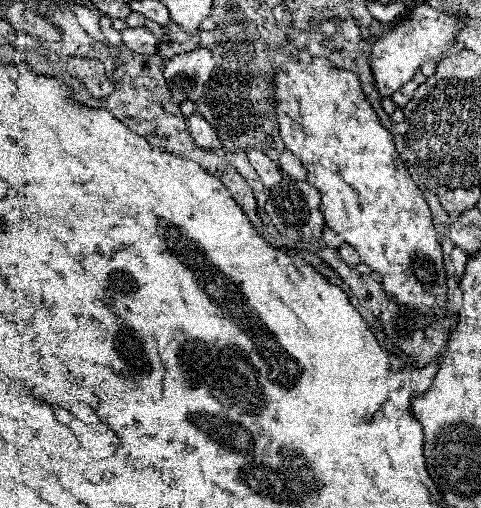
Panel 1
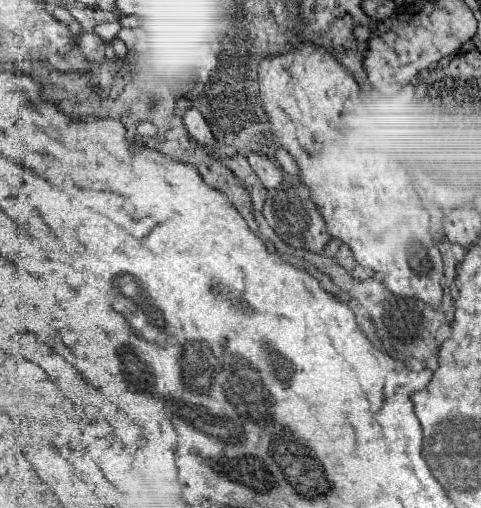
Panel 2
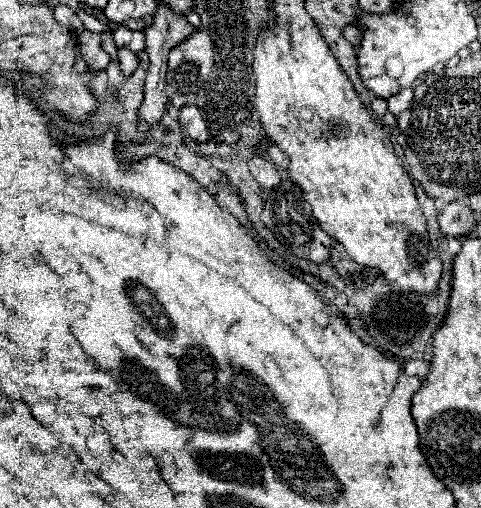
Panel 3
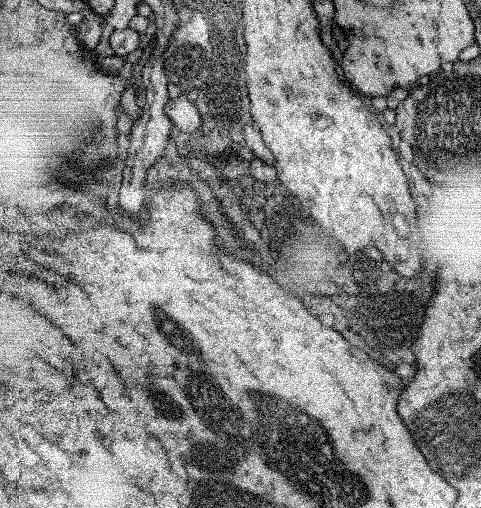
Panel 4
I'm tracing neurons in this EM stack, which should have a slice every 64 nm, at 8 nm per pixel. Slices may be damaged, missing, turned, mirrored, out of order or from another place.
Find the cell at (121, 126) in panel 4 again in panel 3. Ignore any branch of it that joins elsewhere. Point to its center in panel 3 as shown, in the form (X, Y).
(114, 72)

